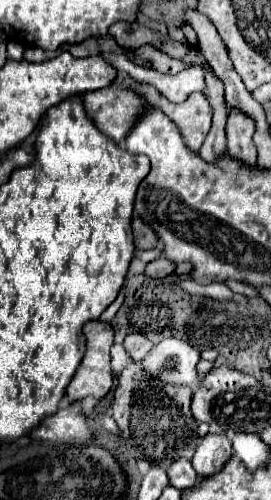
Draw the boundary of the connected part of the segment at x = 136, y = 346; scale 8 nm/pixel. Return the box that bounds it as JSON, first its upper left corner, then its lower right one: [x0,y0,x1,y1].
[124,333,154,361]

